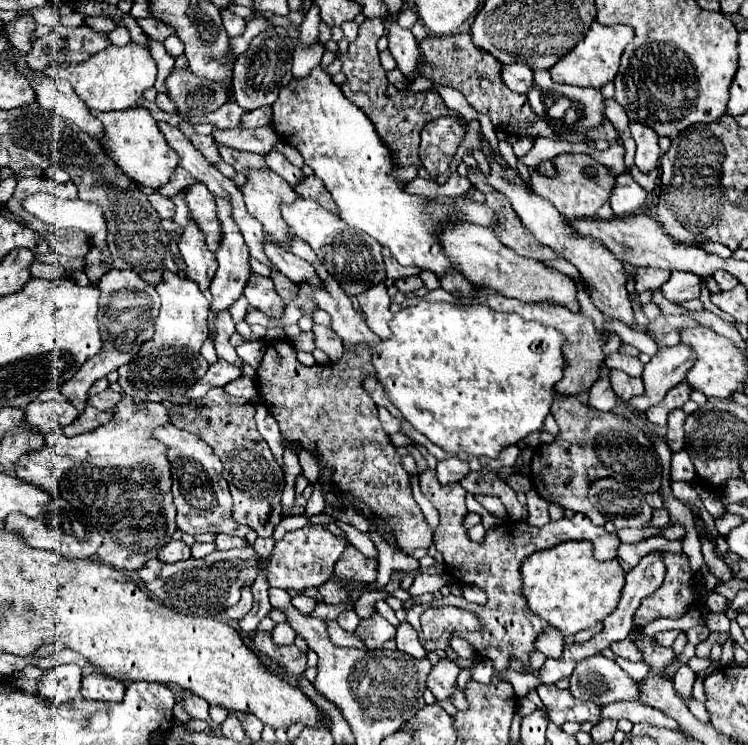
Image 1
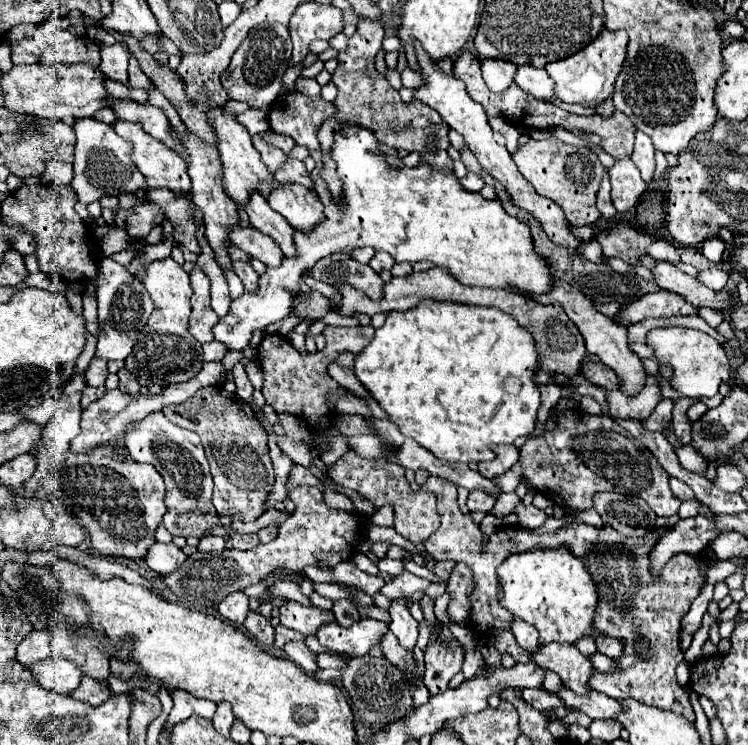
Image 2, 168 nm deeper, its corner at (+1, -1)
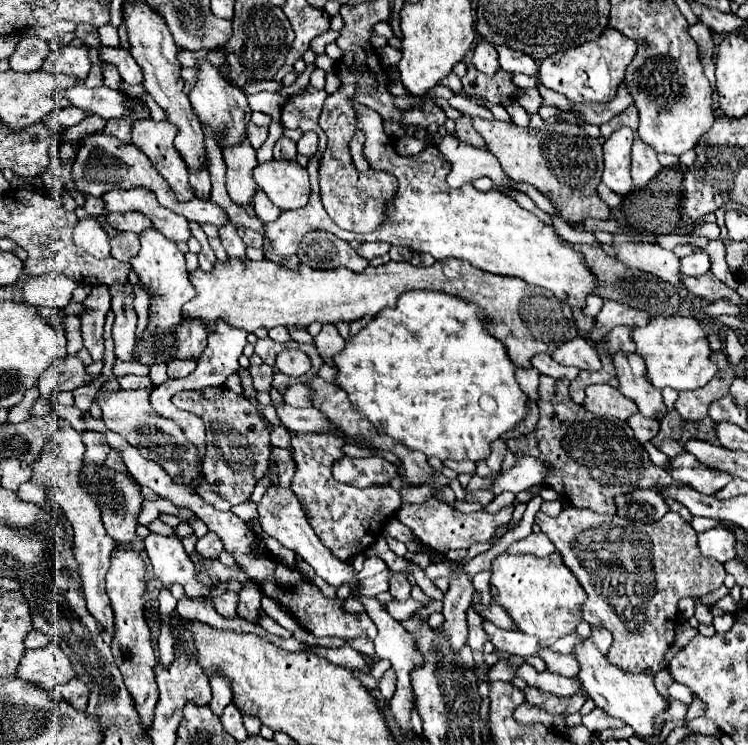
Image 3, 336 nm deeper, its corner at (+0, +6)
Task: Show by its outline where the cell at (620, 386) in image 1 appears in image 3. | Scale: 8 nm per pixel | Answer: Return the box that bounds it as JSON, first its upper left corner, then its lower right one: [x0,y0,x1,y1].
[551,337,599,371]

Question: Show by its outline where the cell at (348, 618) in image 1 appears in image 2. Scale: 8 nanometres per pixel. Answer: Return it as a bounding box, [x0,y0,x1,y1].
[332,600,360,628]

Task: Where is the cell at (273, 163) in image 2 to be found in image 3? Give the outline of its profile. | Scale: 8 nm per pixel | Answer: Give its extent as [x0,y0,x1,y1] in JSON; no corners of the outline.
[247,123,267,149]

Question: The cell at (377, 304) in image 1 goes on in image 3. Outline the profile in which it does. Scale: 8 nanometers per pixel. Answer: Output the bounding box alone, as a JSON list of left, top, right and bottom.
[297,231,369,271]

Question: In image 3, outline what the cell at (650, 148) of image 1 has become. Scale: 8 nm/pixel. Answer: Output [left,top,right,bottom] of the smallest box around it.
[631,137,661,189]

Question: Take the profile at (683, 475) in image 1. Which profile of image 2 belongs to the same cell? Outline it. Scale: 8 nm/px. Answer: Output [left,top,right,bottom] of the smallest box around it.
[676,444,708,474]

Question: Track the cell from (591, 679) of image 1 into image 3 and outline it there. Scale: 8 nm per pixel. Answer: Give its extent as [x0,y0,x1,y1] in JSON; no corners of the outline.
[483,621,539,657]

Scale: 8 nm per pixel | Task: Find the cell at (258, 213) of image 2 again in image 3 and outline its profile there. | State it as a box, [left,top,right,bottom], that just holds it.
[221,139,257,203]

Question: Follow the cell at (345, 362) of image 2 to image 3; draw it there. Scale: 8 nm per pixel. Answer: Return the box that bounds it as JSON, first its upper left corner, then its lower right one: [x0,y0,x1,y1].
[313,325,345,365]

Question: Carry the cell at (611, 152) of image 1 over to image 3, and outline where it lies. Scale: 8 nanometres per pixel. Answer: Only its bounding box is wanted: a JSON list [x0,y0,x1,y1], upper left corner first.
[597,183,623,207]

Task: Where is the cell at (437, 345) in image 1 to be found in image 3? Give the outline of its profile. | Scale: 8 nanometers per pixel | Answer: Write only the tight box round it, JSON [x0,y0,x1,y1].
[333,293,527,461]

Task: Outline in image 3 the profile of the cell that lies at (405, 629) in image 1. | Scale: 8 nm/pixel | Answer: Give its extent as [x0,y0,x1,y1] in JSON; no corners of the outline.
[389,573,411,601]

